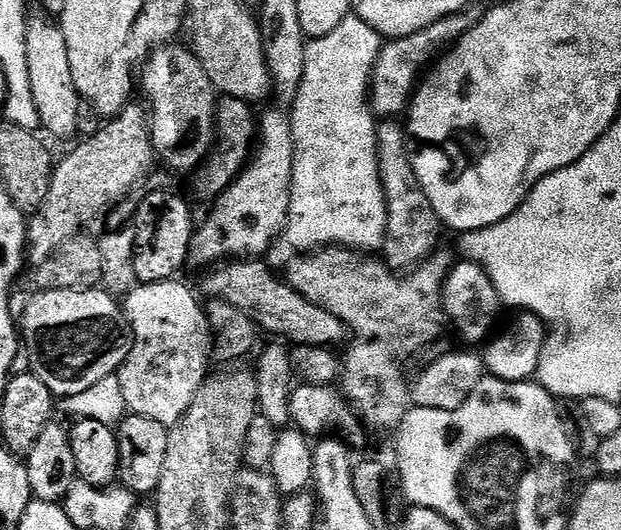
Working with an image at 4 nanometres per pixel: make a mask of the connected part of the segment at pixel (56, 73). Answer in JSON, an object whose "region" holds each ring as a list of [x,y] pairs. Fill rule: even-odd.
{"region":[[[49,19],[28,20],[25,29],[27,41],[27,73],[31,73],[31,97],[35,97],[35,109],[39,109],[39,121],[57,139],[77,135],[75,117],[79,117],[79,105],[83,102],[71,77],[71,65],[67,62],[67,45],[63,45],[63,33],[56,22]]]}

